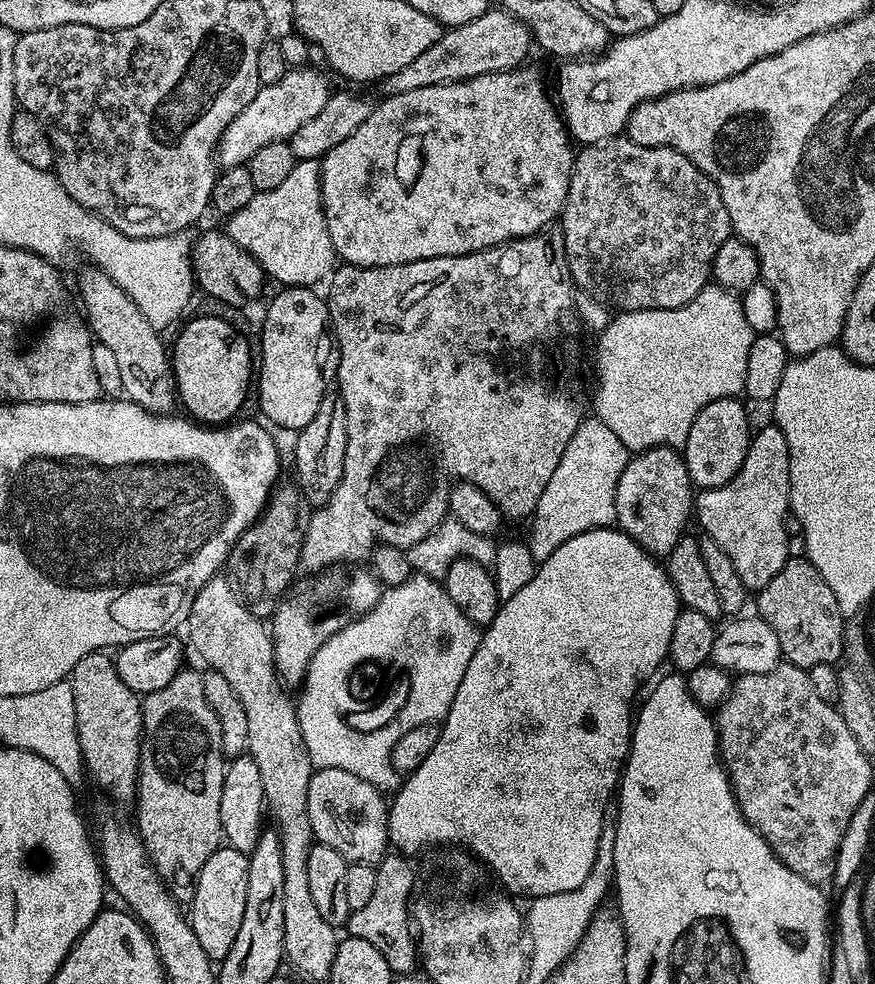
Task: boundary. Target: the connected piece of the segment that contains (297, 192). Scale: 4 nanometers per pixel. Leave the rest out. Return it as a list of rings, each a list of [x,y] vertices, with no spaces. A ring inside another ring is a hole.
[[[297,160],[294,170],[290,170],[290,175],[279,186],[257,192],[242,210],[227,217],[226,224],[228,236],[256,259],[265,277],[272,279],[273,276],[280,286],[316,286],[337,263],[330,230],[326,230],[320,160]]]

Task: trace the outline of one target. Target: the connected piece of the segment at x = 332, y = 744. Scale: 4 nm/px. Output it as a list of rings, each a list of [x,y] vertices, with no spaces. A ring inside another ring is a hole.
[[[414,574],[398,586],[385,587],[380,593],[380,601],[365,616],[349,619],[344,627],[339,628],[326,642],[322,642],[322,646],[318,646],[308,667],[308,673],[303,678],[302,687],[299,689],[301,690],[300,700],[298,696],[296,704],[296,716],[300,720],[302,738],[306,742],[306,750],[312,759],[313,769],[347,770],[349,774],[355,774],[357,778],[370,782],[385,794],[395,793],[402,783],[402,776],[392,764],[394,746],[400,741],[402,734],[410,734],[410,730],[414,730],[416,726],[436,724],[447,716],[454,702],[454,694],[458,694],[458,686],[462,686],[462,674],[466,674],[466,666],[470,666],[470,658],[474,658],[474,650],[480,645],[480,638],[481,633],[477,625],[472,624],[470,618],[466,618],[464,611],[445,594],[444,585],[439,579]]]

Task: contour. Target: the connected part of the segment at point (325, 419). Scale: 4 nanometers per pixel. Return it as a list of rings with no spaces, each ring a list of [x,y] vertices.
[[[329,394],[322,398],[322,406],[318,406],[318,414],[306,422],[304,428],[295,433],[296,436],[296,476],[301,494],[308,499],[309,505],[323,506],[334,494],[338,482],[342,478],[346,462],[346,410],[344,399],[339,394]]]

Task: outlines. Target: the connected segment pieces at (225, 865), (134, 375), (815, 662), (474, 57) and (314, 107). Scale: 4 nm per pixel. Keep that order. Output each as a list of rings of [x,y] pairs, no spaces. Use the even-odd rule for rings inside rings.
[[[221,846],[210,858],[206,858],[206,866],[196,876],[196,891],[190,901],[190,919],[194,934],[198,934],[198,942],[202,950],[213,962],[219,962],[230,954],[230,946],[234,946],[234,938],[238,938],[238,930],[242,930],[242,914],[246,914],[246,884],[248,882],[248,856],[243,852],[227,846]]]
[[[87,266],[80,272],[80,300],[84,303],[83,315],[95,339],[114,353],[118,371],[122,373],[124,396],[133,404],[142,406],[153,414],[168,414],[177,407],[176,376],[172,373],[169,349],[160,341],[161,333],[134,306],[134,302],[110,278],[110,274],[95,266]]]
[[[806,558],[789,559],[788,563],[782,566],[782,570],[778,570],[774,578],[770,578],[767,586],[759,589],[757,596],[760,597],[756,600],[755,611],[760,619],[766,622],[766,626],[774,630],[774,635],[778,637],[780,655],[787,663],[805,670],[823,664],[839,665],[841,663],[846,618],[840,613],[834,594],[830,594],[830,586],[826,586],[822,574],[818,574],[818,570]]]
[[[489,10],[482,14],[482,18],[474,18],[474,22],[441,31],[438,42],[434,42],[430,50],[422,50],[422,54],[418,54],[418,58],[404,69],[398,70],[398,74],[390,74],[379,81],[379,95],[406,94],[406,90],[418,90],[422,86],[469,80],[491,72],[511,72],[527,61],[524,59],[528,56],[528,47],[533,47],[533,44],[531,32],[518,18],[503,10]]]
[[[312,66],[289,68],[288,72],[278,82],[263,85],[258,94],[254,94],[254,102],[226,126],[219,144],[216,146],[216,156],[221,169],[238,168],[247,165],[248,160],[262,146],[270,146],[270,142],[291,141],[298,126],[306,126],[322,106],[326,106],[330,95],[328,80],[320,72],[315,72]]]

